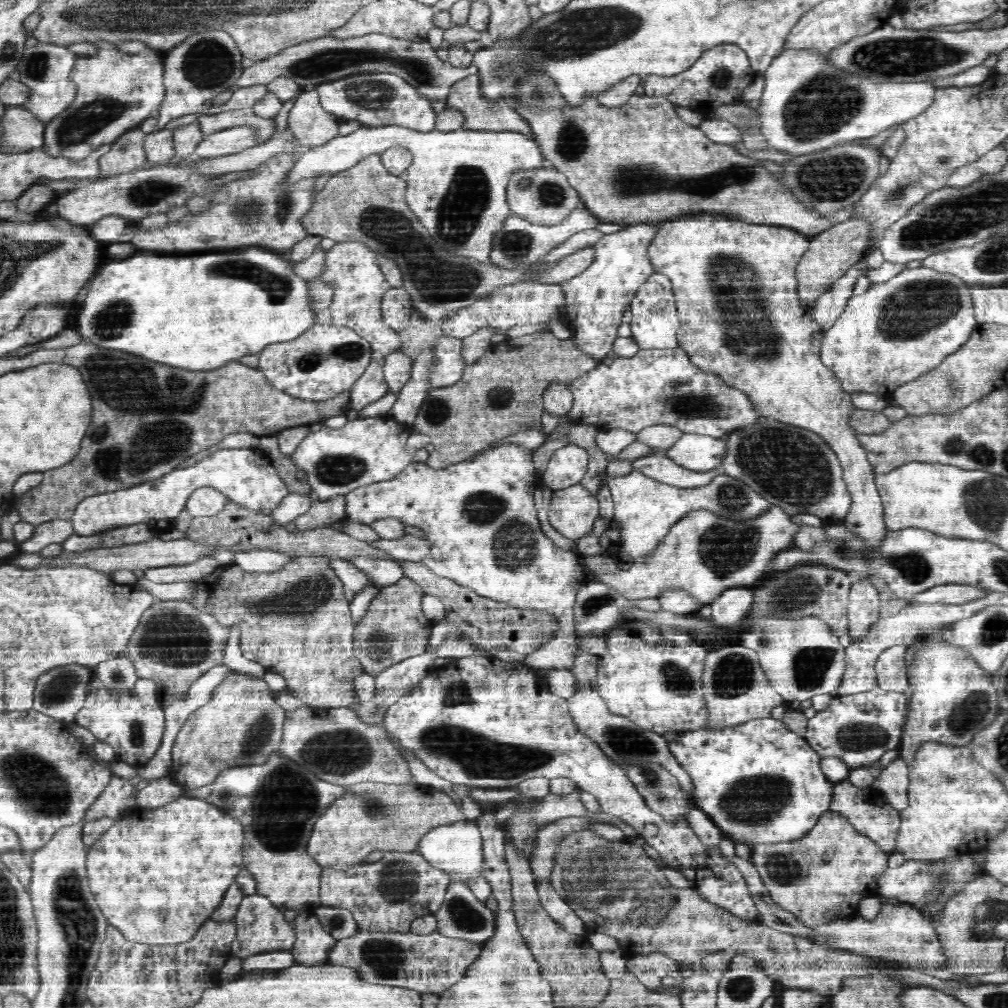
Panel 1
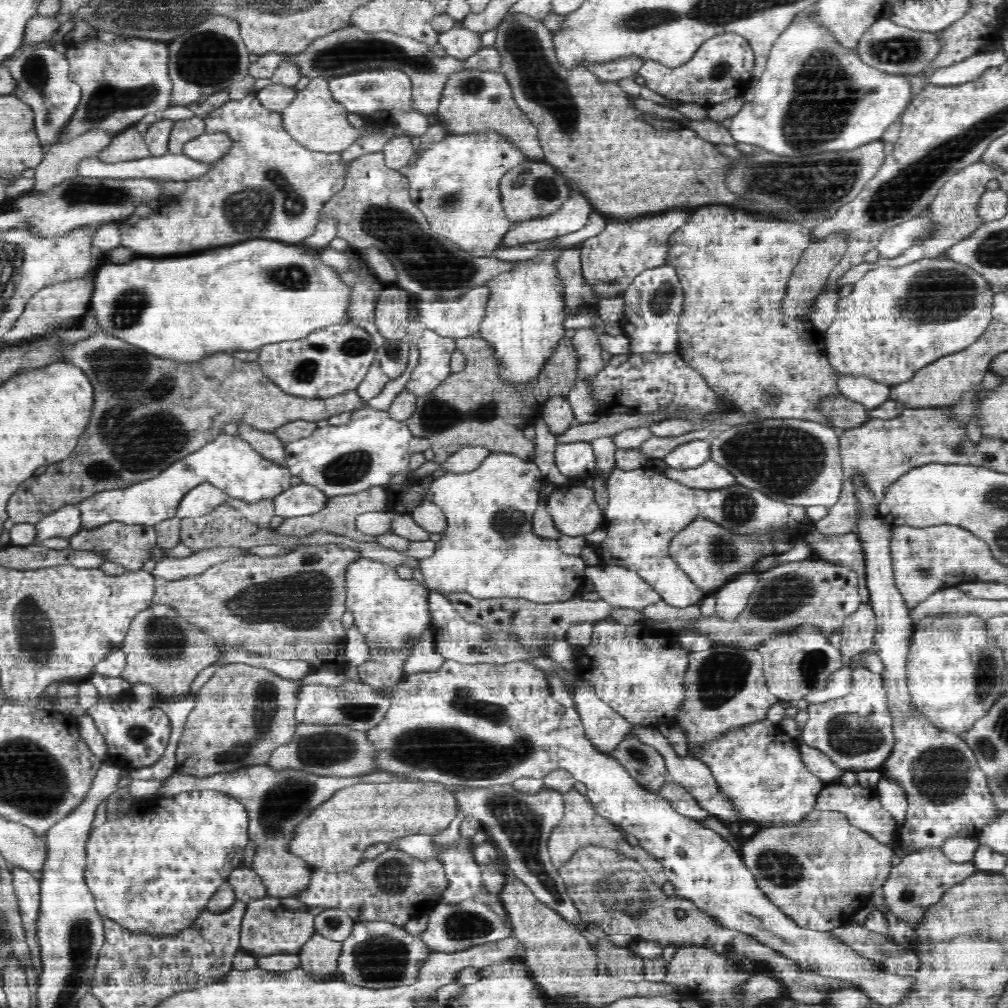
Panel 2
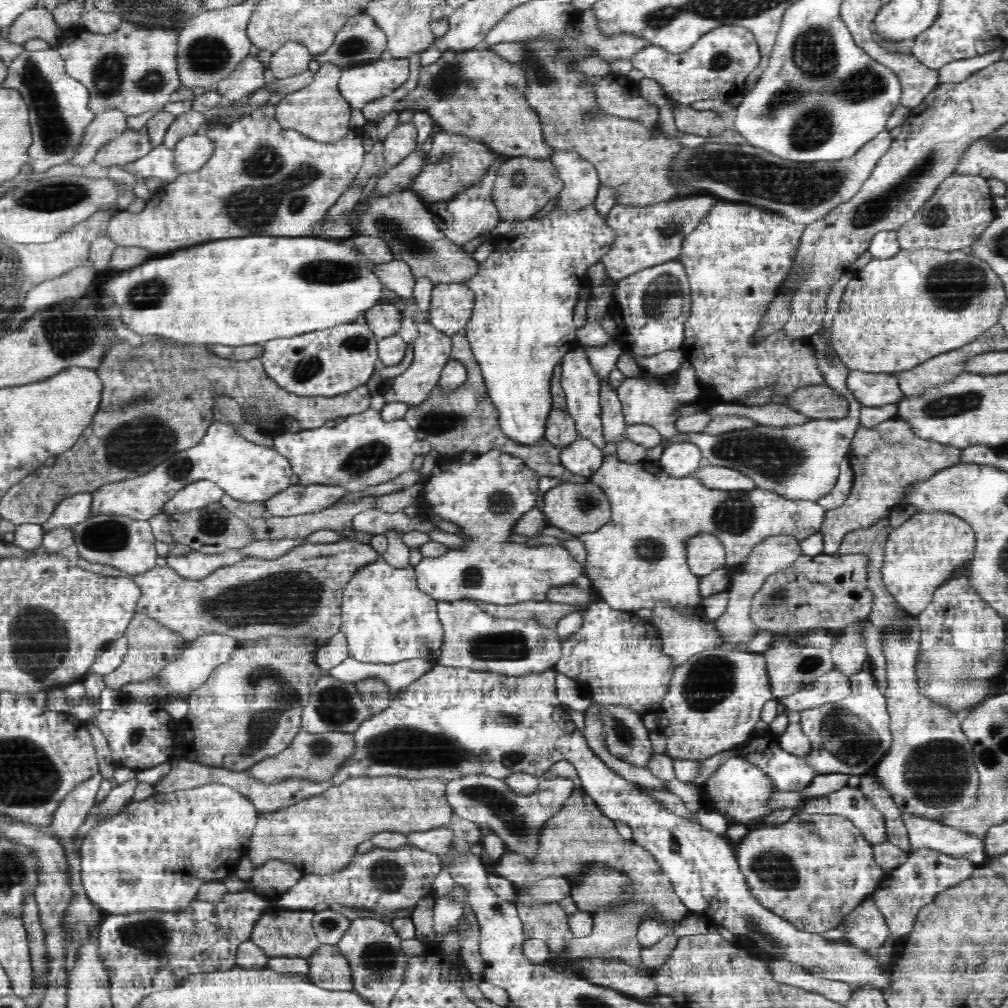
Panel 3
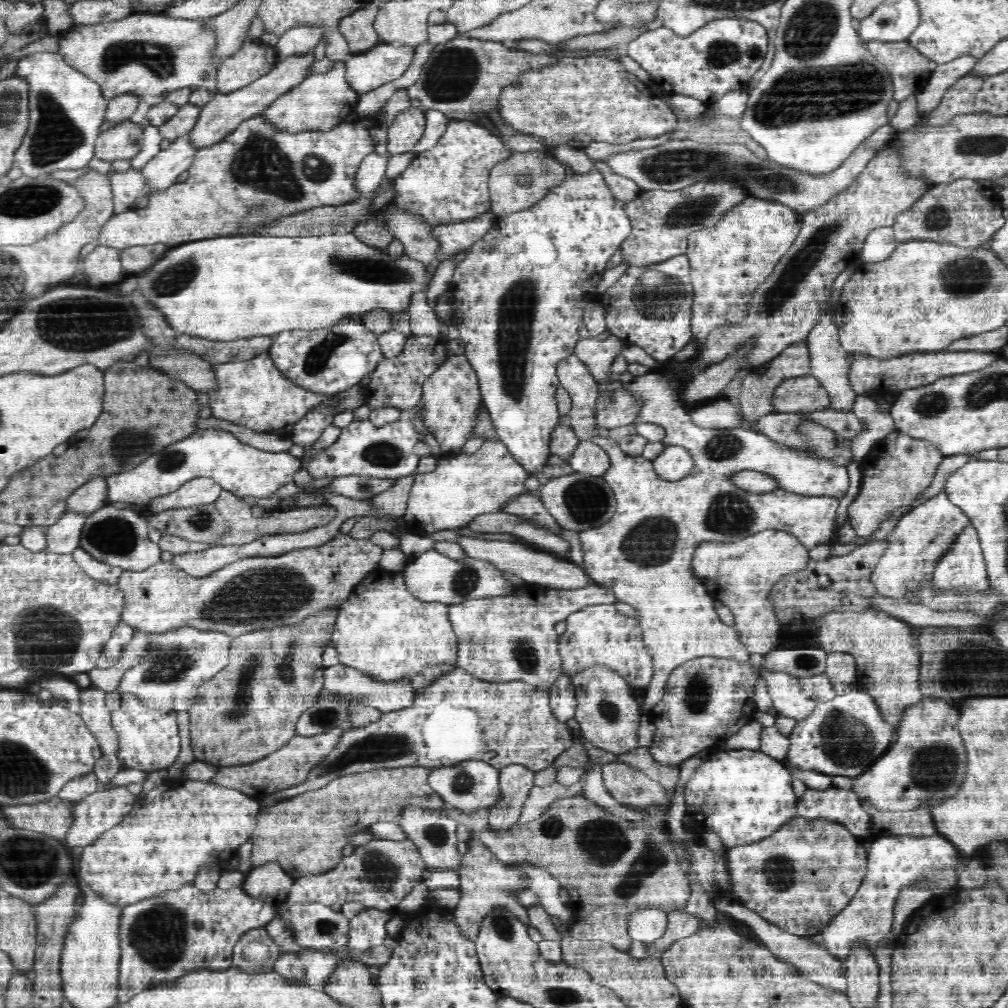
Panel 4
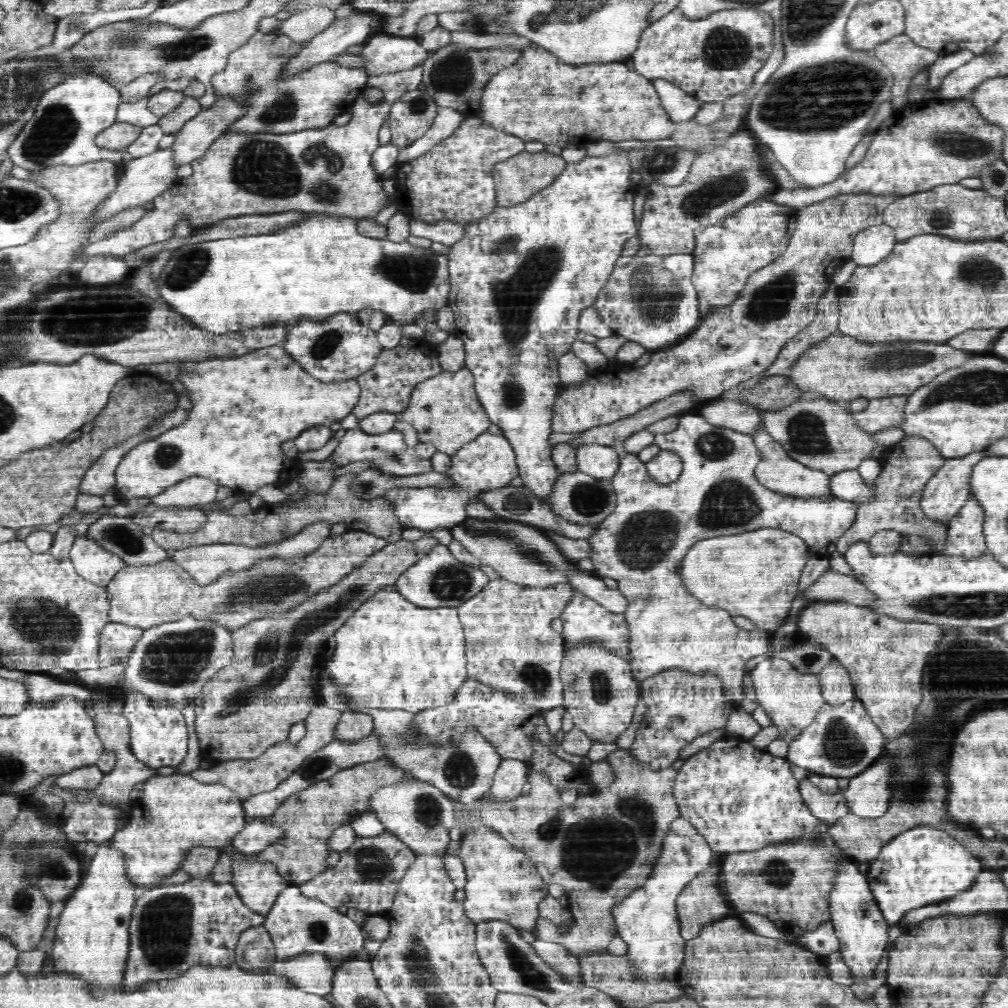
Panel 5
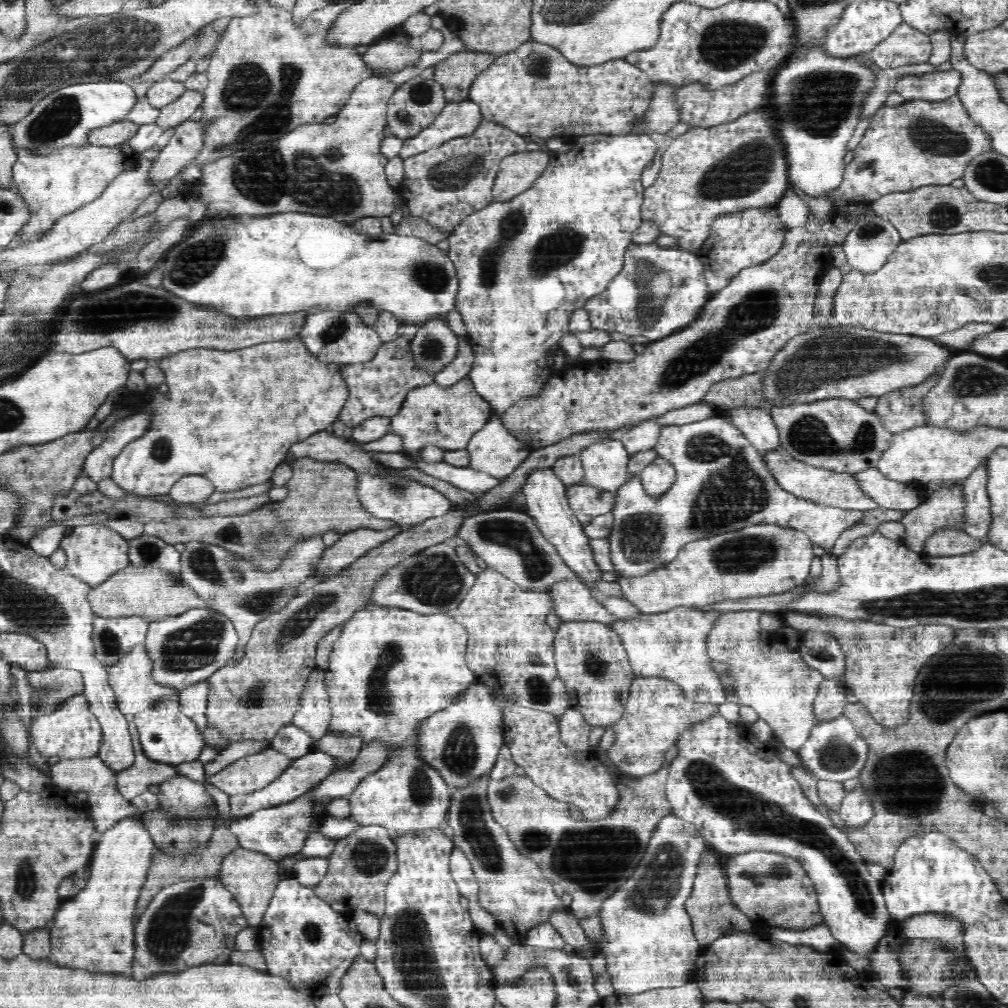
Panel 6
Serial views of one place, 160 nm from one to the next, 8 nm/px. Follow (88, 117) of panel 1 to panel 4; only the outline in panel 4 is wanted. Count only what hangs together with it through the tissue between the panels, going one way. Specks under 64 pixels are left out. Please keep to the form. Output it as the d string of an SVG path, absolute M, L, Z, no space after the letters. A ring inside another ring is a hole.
M134 14L122 18L94 25L75 26L60 35L59 54L72 68L78 69L97 81L106 99L112 100L120 94L135 94L140 100L146 96L158 96L163 92L172 92L190 86L198 86L217 92L217 68L211 62L216 54L215 34L205 26L207 19L175 19L160 14Z

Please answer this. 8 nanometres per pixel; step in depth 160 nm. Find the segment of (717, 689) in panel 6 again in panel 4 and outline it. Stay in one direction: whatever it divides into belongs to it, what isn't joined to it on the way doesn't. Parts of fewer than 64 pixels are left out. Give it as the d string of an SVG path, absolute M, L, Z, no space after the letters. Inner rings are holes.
M571 354L568 358L561 360L557 366L557 375L559 378L560 386L568 391L570 399L572 399L572 407L570 407L569 414L565 421L567 426L573 429L573 432L578 436L581 441L588 440L594 444L598 444L602 449L606 450L606 453L610 456L610 468L603 475L604 480L610 485L610 488L614 491L617 506L615 508L615 513L611 516L611 520L608 520L604 525L599 527L590 528L586 531L581 531L579 533L579 540L581 542L581 547L583 550L583 563L581 567L585 570L585 573L591 578L591 580L596 584L606 584L609 588L612 588L616 597L617 602L625 602L626 604L632 605L632 608L638 611L638 618L636 620L640 623L640 628L642 629L642 641L644 641L644 647L646 647L646 653L650 653L652 656L653 666L654 666L654 676L652 680L648 682L648 688L646 688L645 696L642 698L641 710L643 713L647 714L656 704L658 704L663 698L664 686L666 685L667 677L670 676L679 665L685 664L696 657L718 657L732 659L735 662L748 662L751 652L739 641L740 635L738 635L738 629L733 626L728 626L724 624L716 614L714 603L715 600L708 594L706 587L703 586L702 582L699 582L698 577L694 575L691 567L691 557L693 556L696 547L701 542L710 541L736 541L742 540L744 537L753 536L755 533L763 532L766 530L776 530L789 533L791 536L798 538L798 540L809 550L818 545L832 546L836 543L836 537L838 536L839 528L836 525L836 508L838 508L839 499L847 493L848 486L850 486L850 478L848 477L848 471L846 467L837 464L836 462L829 462L824 458L819 458L817 454L809 454L809 452L799 452L798 450L793 450L792 448L785 448L778 444L778 442L768 438L764 434L759 434L759 432L753 432L753 430L744 429L742 427L736 428L724 428L724 429L710 429L702 428L693 422L693 418L689 416L690 407L683 404L683 389L684 384L676 384L673 380L665 378L665 376L651 375L647 372L641 377L633 378L634 387L640 389L642 394L645 394L647 398L646 406L642 407L643 417L642 422L652 422L656 425L664 426L666 434L661 442L665 447L678 446L684 448L686 451L690 452L691 459L694 460L696 468L691 470L688 476L684 476L682 480L677 480L670 482L669 480L664 480L656 474L653 468L653 462L650 460L645 460L642 456L632 457L629 454L622 452L619 443L611 439L610 437L600 437L597 436L598 428L594 424L594 408L596 407L596 401L598 401L598 383L596 379L590 374L588 367L575 355ZM742 471L756 471L763 472L764 474L769 473L770 476L776 477L778 483L780 483L780 488L776 491L770 491L765 493L748 492L746 489L742 489L736 483L732 482L732 476L738 474Z

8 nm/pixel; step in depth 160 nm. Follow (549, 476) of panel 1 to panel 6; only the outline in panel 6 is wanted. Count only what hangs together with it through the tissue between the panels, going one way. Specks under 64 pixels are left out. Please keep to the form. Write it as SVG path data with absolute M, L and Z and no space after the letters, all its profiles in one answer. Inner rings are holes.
M618 437L595 440L594 444L581 449L576 455L584 468L585 483L587 485L616 495L630 480L627 466L631 455L625 448L625 444Z

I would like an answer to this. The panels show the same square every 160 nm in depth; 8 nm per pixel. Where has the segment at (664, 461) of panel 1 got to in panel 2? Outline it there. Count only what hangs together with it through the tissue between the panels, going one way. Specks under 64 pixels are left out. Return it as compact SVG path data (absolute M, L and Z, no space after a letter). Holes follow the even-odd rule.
M655 460L656 471L660 471L667 477L680 481L690 488L697 489L721 489L732 487L737 483L733 473L728 472L722 466L712 460L697 468L690 468L682 471L671 470L663 463L663 460Z

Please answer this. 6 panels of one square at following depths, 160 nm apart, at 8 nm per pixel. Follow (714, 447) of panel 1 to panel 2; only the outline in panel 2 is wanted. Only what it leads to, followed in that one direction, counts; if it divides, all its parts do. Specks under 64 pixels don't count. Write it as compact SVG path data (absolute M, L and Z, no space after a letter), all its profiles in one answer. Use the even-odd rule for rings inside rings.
M708 439L695 440L674 448L663 463L671 470L682 471L697 468L711 460L711 444Z

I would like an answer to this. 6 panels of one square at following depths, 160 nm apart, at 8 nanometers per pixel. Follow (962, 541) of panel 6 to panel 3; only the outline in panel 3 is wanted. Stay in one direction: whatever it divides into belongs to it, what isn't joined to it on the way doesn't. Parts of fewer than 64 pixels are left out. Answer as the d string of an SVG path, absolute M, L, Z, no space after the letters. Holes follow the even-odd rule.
M894 417L874 428L859 426L852 437L846 459L853 470L853 483L844 504L826 512L827 519L820 528L824 541L823 553L833 555L848 532L868 529L888 518L894 506L902 503L906 488L925 482L942 469L961 463L962 450L927 441L915 435L906 420Z

